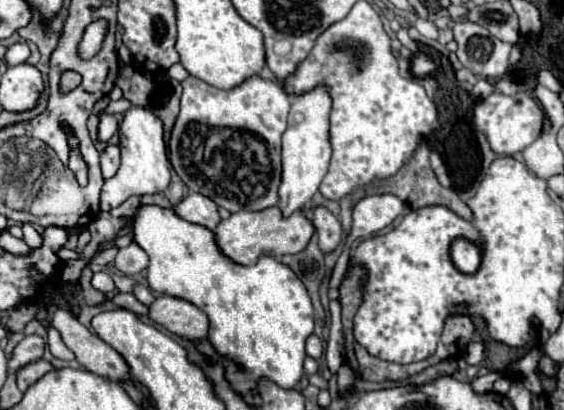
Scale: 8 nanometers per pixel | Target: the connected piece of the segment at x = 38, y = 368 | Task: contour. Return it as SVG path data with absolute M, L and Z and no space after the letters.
M36 361L36 363L30 363L30 365L26 365L20 373L18 373L18 387L22 389L22 391L26 391L28 387L32 387L42 375L46 375L48 371L52 371L54 367L48 363L48 361Z

